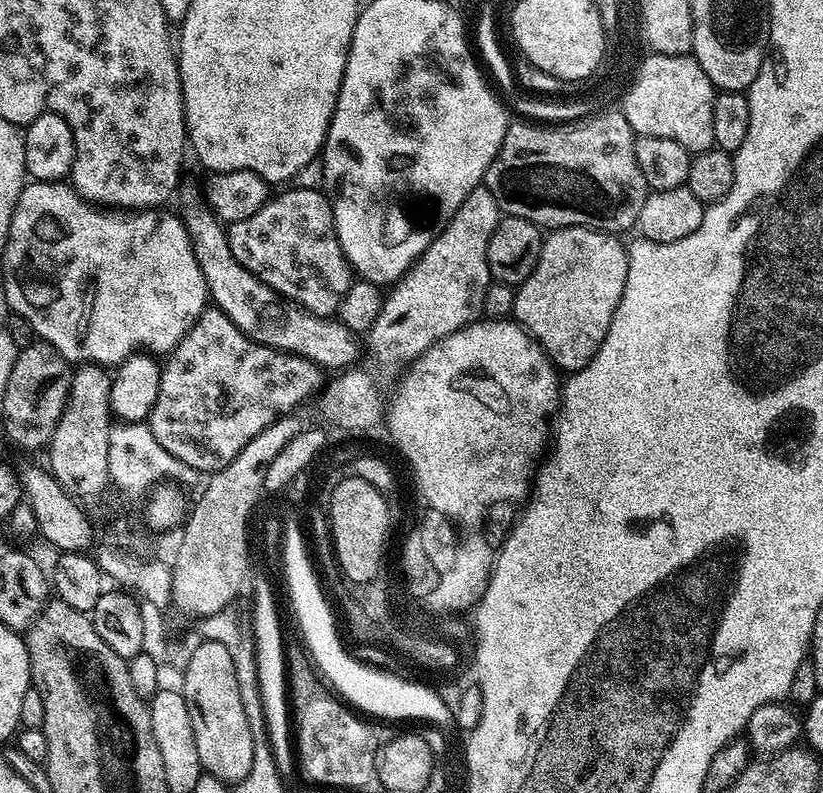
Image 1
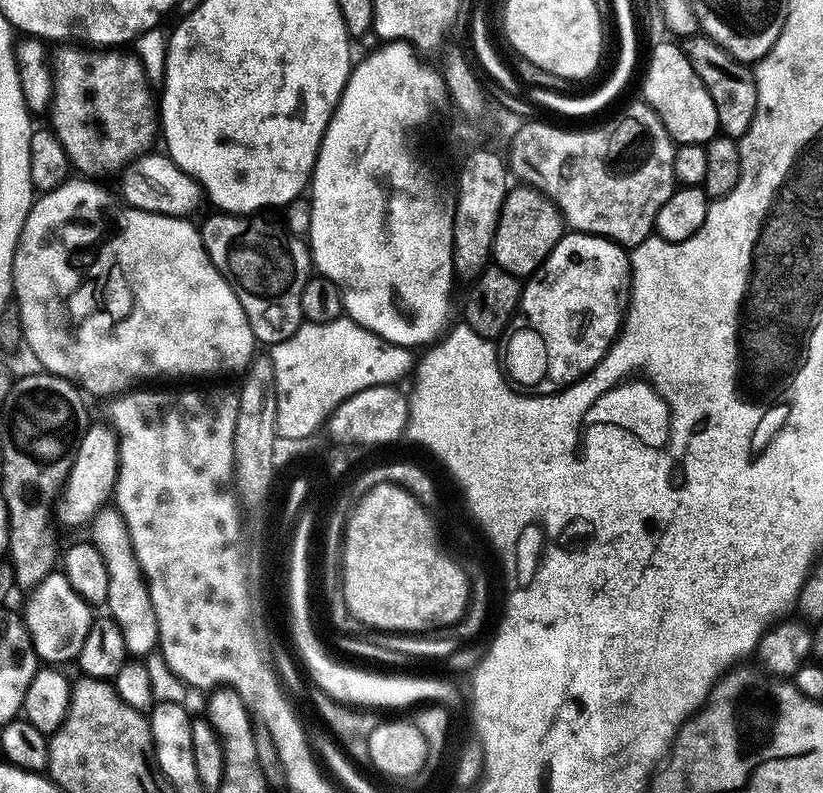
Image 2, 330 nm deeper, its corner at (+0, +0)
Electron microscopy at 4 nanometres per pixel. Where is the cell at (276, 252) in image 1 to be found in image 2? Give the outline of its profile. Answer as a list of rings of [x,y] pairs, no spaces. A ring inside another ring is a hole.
[[[217,211],[212,215],[216,216],[206,217],[204,224],[199,225],[200,237],[214,266],[236,291],[238,302],[242,302],[242,310],[246,310],[246,318],[257,341],[277,342],[290,338],[300,325],[305,323],[302,314],[302,290],[314,268],[307,243],[301,237],[292,236],[279,223],[271,224],[270,221],[260,220],[264,218],[257,218],[252,214],[229,214]]]

